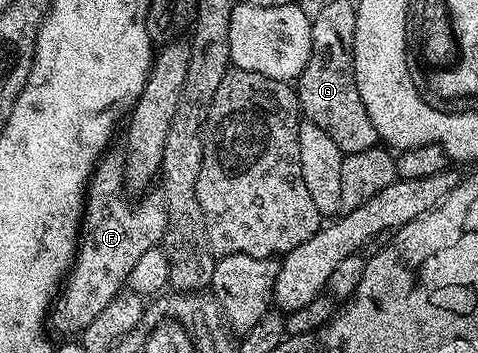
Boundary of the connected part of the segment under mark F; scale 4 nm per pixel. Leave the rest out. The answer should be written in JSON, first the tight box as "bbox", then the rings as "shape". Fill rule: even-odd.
{"bbox":[53,151,167,335],"shape":[[[114,151],[108,152],[106,155],[99,158],[99,164],[96,165],[95,171],[94,171],[94,173],[92,173],[90,182],[87,186],[87,192],[85,194],[85,204],[83,206],[83,215],[81,218],[81,236],[77,242],[77,248],[75,251],[75,260],[72,261],[71,268],[68,269],[68,271],[67,271],[67,276],[66,276],[66,278],[65,278],[65,280],[61,286],[61,292],[58,294],[57,300],[54,302],[54,305],[53,305],[53,321],[56,321],[56,323],[59,324],[59,329],[61,332],[71,333],[71,334],[67,334],[67,335],[82,334],[83,329],[85,327],[89,327],[89,323],[93,323],[93,319],[97,319],[97,315],[101,315],[101,311],[105,311],[105,307],[109,307],[109,303],[112,301],[112,299],[114,299],[114,297],[116,297],[116,295],[119,294],[119,292],[121,292],[121,290],[124,288],[124,285],[128,282],[128,279],[131,276],[131,271],[133,269],[133,266],[134,266],[134,264],[137,263],[137,259],[141,259],[141,255],[145,255],[145,251],[149,251],[150,249],[156,248],[156,246],[158,246],[160,244],[160,242],[162,242],[163,232],[164,232],[164,230],[167,229],[167,212],[165,211],[165,207],[163,206],[163,198],[162,198],[162,196],[160,196],[160,194],[158,192],[155,192],[155,193],[148,192],[146,195],[143,195],[143,196],[148,195],[148,197],[141,198],[140,201],[137,202],[136,205],[134,205],[133,202],[127,201],[126,195],[123,194],[123,189],[125,190],[125,182],[123,179],[123,159],[122,159],[122,156],[120,156],[120,154],[118,152],[116,152],[116,153],[114,153]]]}

